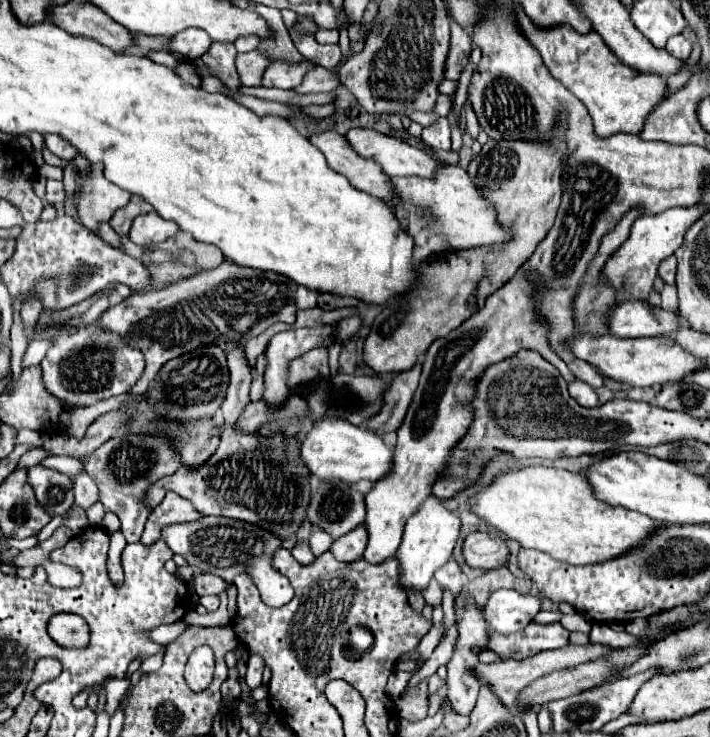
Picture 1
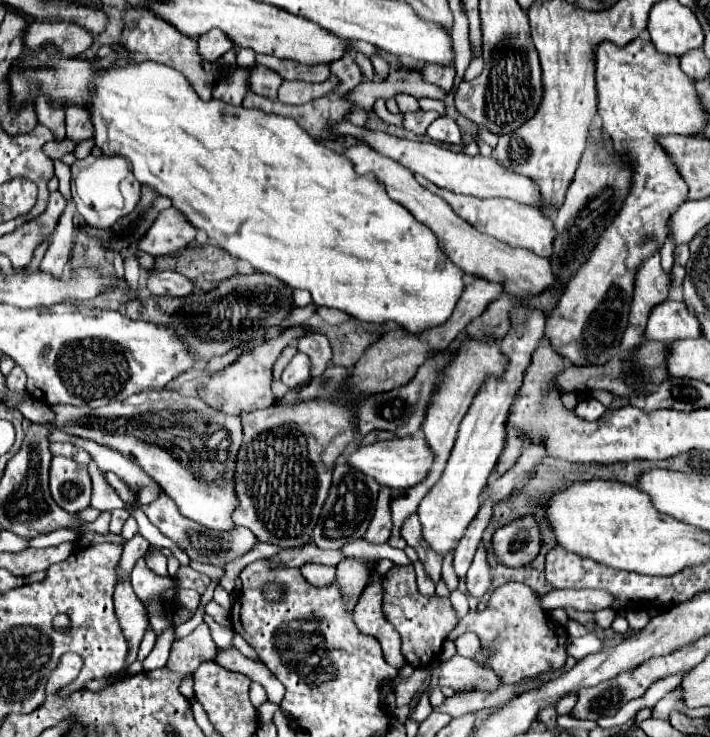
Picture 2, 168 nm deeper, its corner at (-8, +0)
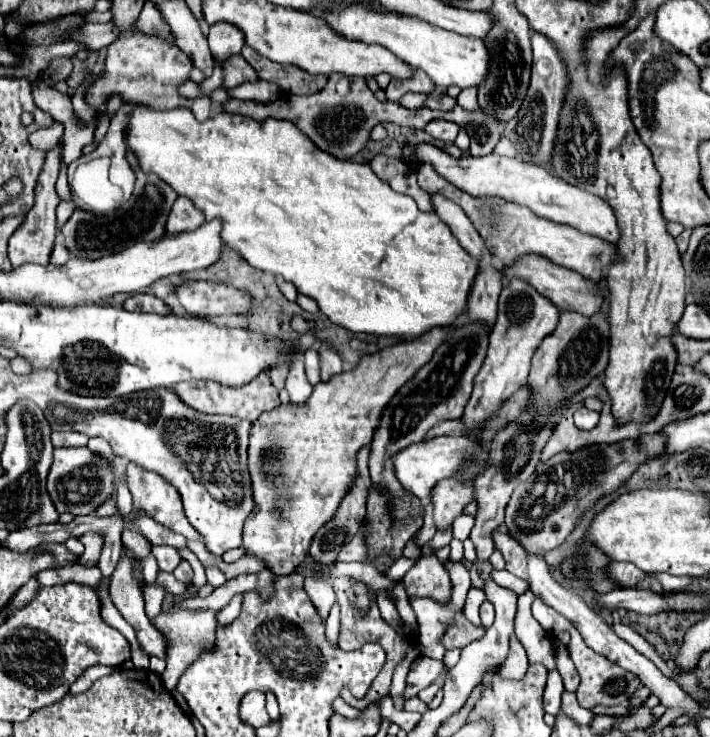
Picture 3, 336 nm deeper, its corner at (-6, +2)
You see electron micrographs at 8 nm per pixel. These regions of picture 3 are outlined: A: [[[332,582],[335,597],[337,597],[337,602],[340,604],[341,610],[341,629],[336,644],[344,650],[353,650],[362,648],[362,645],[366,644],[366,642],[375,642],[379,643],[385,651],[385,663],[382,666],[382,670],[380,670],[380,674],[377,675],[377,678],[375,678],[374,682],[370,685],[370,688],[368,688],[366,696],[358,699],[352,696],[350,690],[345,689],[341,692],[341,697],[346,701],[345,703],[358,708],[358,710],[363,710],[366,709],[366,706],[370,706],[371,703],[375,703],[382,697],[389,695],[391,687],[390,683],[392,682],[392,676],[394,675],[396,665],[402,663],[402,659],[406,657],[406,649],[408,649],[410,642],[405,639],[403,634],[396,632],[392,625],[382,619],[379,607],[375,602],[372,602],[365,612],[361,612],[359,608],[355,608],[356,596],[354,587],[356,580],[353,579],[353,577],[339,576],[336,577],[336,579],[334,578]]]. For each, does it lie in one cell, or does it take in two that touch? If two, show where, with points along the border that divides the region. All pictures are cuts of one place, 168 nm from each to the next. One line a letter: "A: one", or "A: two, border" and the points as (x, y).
A: one

